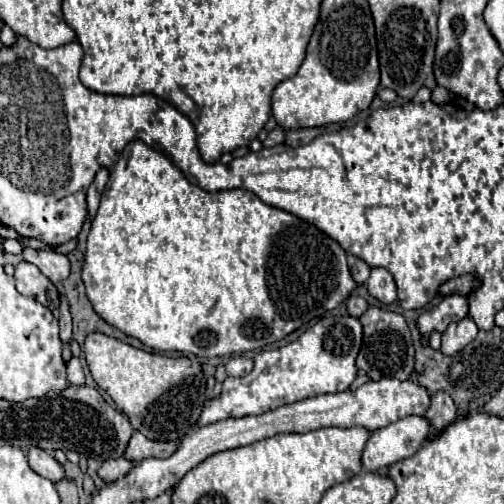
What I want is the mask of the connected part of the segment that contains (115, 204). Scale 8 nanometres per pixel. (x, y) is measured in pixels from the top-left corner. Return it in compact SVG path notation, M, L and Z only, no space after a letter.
M133 141L125 147L121 153L117 165L113 167L107 187L101 195L101 205L97 211L97 217L91 223L91 233L87 237L87 263L83 265L83 283L89 295L89 301L93 303L93 309L101 319L105 319L109 325L117 327L125 335L137 337L141 343L155 351L181 351L181 353L193 353L199 357L221 357L221 355L239 355L245 351L261 349L265 345L271 345L275 341L281 341L289 333L297 331L305 323L323 317L327 311L333 311L339 307L349 293L357 287L345 259L345 251L337 241L327 237L315 225L309 225L307 221L301 221L299 217L271 207L263 203L255 193L245 189L231 189L231 191L217 191L209 193L201 187L189 183L183 173L171 163L169 157L163 153L147 147L143 141Z

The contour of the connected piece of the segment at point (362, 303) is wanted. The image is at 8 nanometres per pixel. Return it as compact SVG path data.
M349 297L347 299L347 311L351 317L361 317L367 311L367 301L363 297Z

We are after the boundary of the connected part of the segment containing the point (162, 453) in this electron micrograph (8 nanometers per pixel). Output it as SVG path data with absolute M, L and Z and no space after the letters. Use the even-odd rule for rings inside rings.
M135 431L125 451L125 457L139 463L147 457L169 457L173 451L177 451L177 447L179 447L179 439L173 443L161 443L161 441L151 441L139 431Z

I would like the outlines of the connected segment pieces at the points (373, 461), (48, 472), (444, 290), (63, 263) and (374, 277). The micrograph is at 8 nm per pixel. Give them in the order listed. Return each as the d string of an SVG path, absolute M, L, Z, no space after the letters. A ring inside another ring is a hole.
M405 417L369 435L361 463L367 471L385 469L417 453L421 443L429 439L431 425L425 417Z
M31 447L29 453L27 453L27 459L29 459L29 467L35 473L39 473L45 479L51 479L53 483L57 483L59 479L65 477L63 465L59 465L53 455L49 455L47 451L43 451L39 447Z
M461 275L461 277L453 277L449 281L445 281L439 287L439 295L469 295L469 291L477 285L479 281L473 275Z
M25 249L23 251L23 259L37 265L39 271L53 283L61 283L63 279L69 277L71 271L71 263L67 259L67 255L55 253L55 251L35 251L35 249Z
M371 269L371 277L367 281L367 291L377 301L389 305L397 301L397 287L387 269Z

